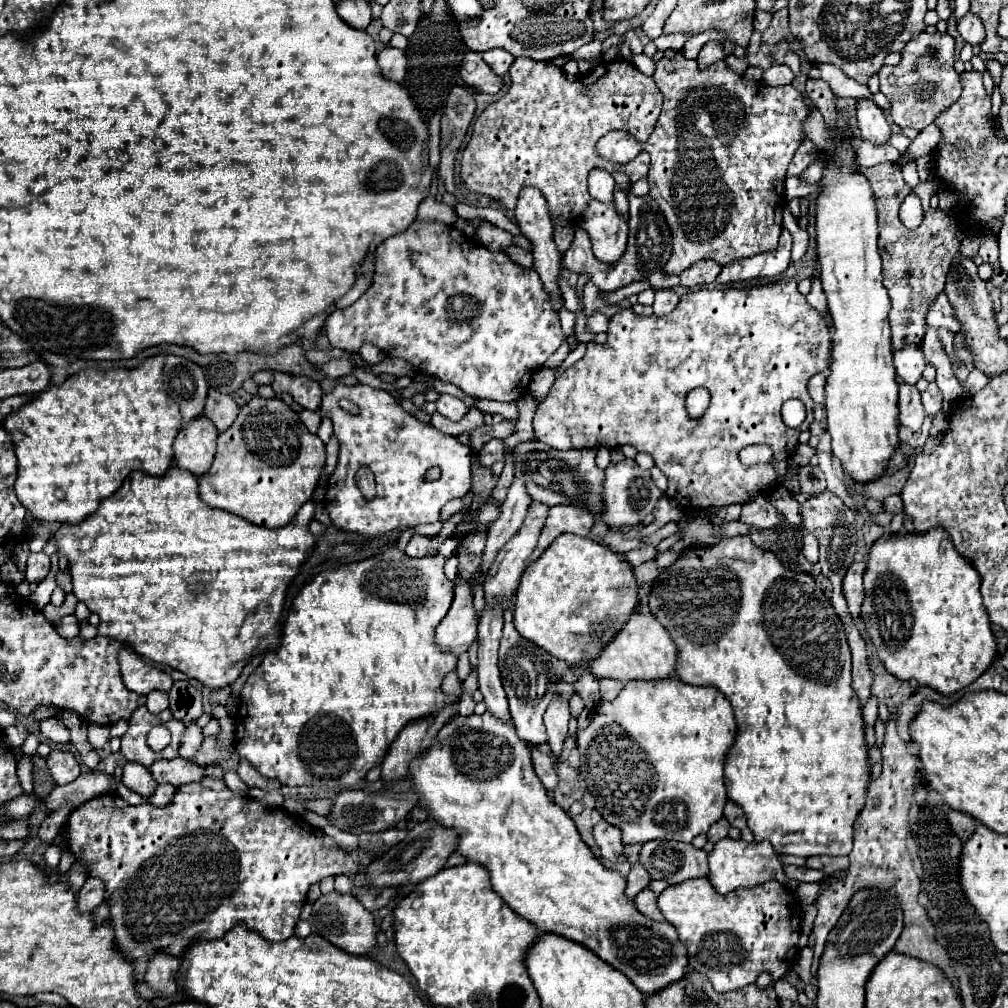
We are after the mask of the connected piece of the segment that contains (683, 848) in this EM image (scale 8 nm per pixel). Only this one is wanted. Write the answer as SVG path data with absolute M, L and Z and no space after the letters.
M647 842L641 848L639 862L651 878L679 884L689 878L707 876L707 852L683 842Z

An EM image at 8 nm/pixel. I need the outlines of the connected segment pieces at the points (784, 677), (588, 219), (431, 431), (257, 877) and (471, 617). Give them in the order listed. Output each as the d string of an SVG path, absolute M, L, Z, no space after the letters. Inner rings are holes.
M735 536L729 540L723 540L715 546L699 546L699 548L689 548L685 554L681 554L669 568L661 570L655 582L651 584L651 594L649 594L649 610L651 614L661 622L661 626L669 632L671 640L677 646L677 664L675 664L675 674L687 682L687 684L697 684L697 686L715 686L721 690L727 700L733 706L735 722L737 722L737 734L733 740L733 748L729 750L725 758L725 786L727 786L727 798L739 804L745 810L747 816L747 826L755 834L755 840L769 840L775 848L777 854L793 854L793 856L817 856L817 854L829 854L829 856L845 856L851 852L853 844L853 822L859 814L859 810L865 804L865 788L869 784L869 762L867 762L867 750L865 750L865 726L861 718L861 708L859 700L851 688L851 654L845 638L843 624L839 616L835 614L829 598L825 592L819 588L815 578L803 570L793 570L785 566L783 562L777 560L777 556L771 550L759 548L751 542L751 538L745 536ZM829 642L835 642L835 648L831 650ZM785 834L801 834L801 836L785 836Z
M591 200L589 212L585 212L585 220L581 220L581 228L587 228L587 234L593 244L593 256L601 262L617 262L627 246L627 222L621 220L615 206L601 204L599 200Z
M337 384L333 392L329 392L323 398L323 416L329 416L333 422L333 432L339 438L341 450L339 450L339 460L335 466L335 472L329 476L329 488L327 488L327 498L325 506L331 516L331 522L337 528L349 528L351 532L365 532L369 536L379 536L381 532L389 532L399 526L417 526L417 524L431 524L439 520L439 510L451 500L451 498L463 498L469 492L471 486L471 462L469 462L469 446L459 444L455 436L447 436L433 428L431 424L419 422L415 416L405 412L395 398L385 392L385 390L375 390L371 386L343 386ZM339 400L351 400L357 408L359 414L351 414L339 406ZM361 466L369 466L375 470L375 482L377 482L377 496L367 502L359 488L355 486L355 472ZM437 466L441 470L439 480L427 482L425 474Z
M205 778L201 784L183 784L181 788L177 788L175 798L173 798L173 806L167 808L157 808L149 802L137 804L137 806L129 806L123 802L123 798L119 796L111 796L111 794L103 794L99 798L87 800L85 804L81 804L79 808L75 808L69 818L67 818L67 846L71 850L71 854L75 856L75 860L83 862L89 870L89 876L103 880L105 884L105 900L111 900L109 904L109 920L113 924L113 932L115 932L115 948L117 952L121 952L121 956L127 956L129 962L133 962L133 976L137 982L143 982L145 972L149 968L149 962L153 958L153 952L165 952L171 956L181 956L183 950L193 944L195 940L217 940L221 936L225 936L225 932L229 928L233 928L239 922L245 922L251 930L259 932L261 936L265 936L267 940L285 940L289 936L293 936L293 928L299 920L301 908L307 900L307 890L311 884L327 878L327 876L337 876L341 872L357 872L361 868L365 868L365 864L369 864L369 860L373 858L371 854L367 854L365 850L357 850L353 854L343 852L329 836L325 836L325 832L321 832L319 828L307 830L301 826L301 822L297 822L295 818L291 818L289 814L285 814L281 808L267 808L259 802L255 802L249 796L237 796L233 794L223 780L219 778Z
M469 582L455 588L453 604L447 616L435 628L435 644L441 652L461 656L469 650L477 638L477 618L473 608L473 596L469 592Z

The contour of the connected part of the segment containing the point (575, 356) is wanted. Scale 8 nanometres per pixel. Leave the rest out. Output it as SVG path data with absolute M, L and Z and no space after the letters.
M580 342L577 345L576 349L571 351L567 356L567 358L564 360L564 362L559 366L556 373L556 377L561 376L567 368L569 368L570 366L575 364L575 362L580 360L584 356L585 350L586 350L586 344Z

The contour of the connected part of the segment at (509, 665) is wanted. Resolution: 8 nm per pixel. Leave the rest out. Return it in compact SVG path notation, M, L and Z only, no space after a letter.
M507 610L503 614L505 626L503 626L503 636L501 636L501 648L499 648L499 670L501 670L501 680L503 688L509 698L509 708L511 708L511 718L517 728L517 736L527 742L527 744L543 744L547 740L545 726L543 726L543 714L549 706L549 702L555 696L555 684L557 676L551 666L551 656L539 648L537 644L525 640L513 626L513 612Z

